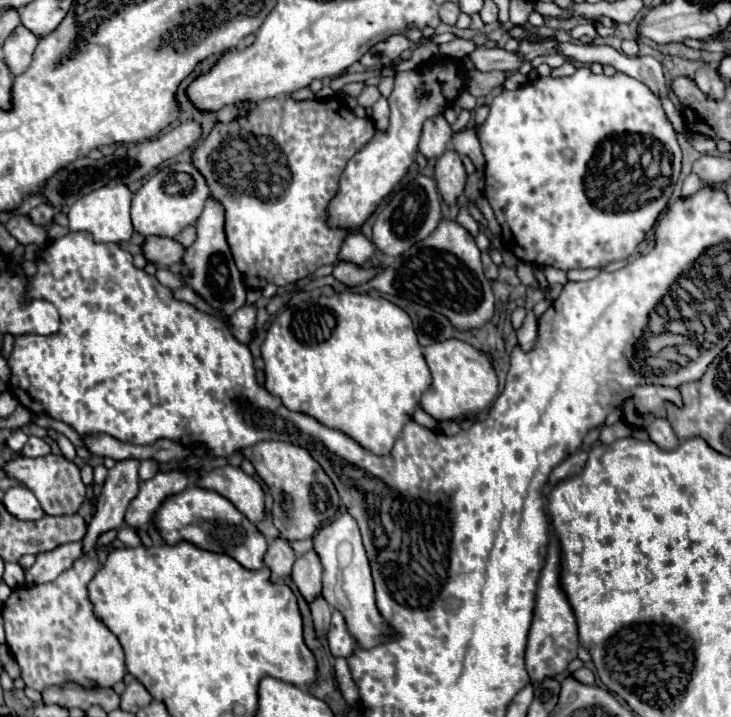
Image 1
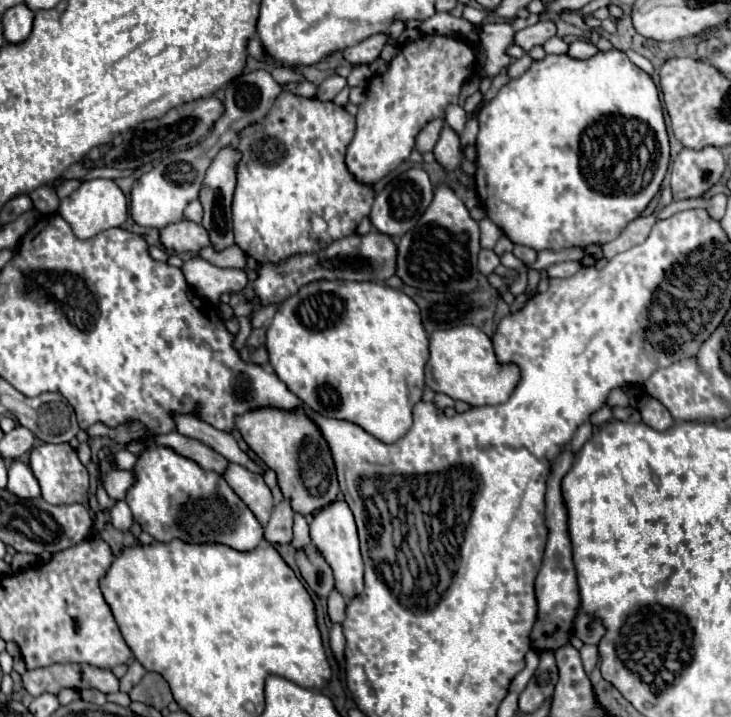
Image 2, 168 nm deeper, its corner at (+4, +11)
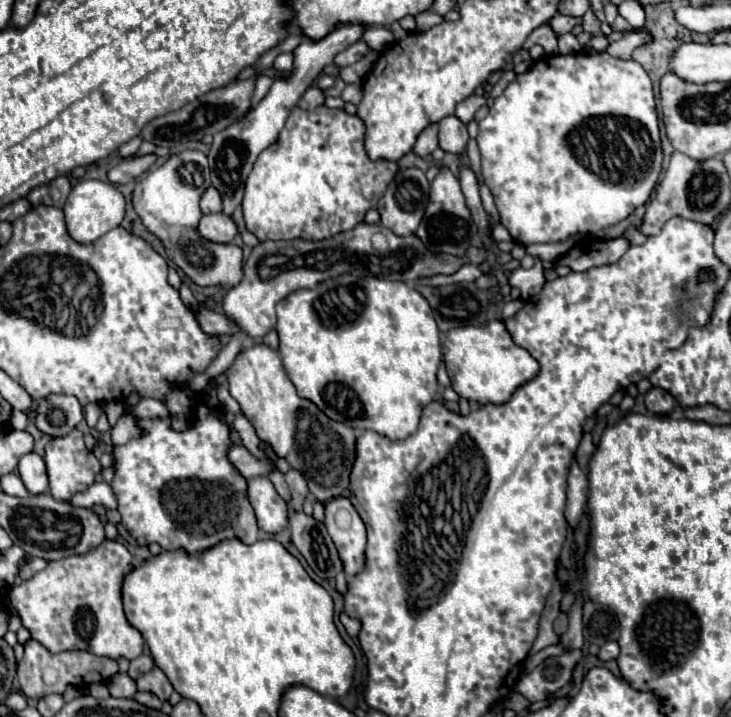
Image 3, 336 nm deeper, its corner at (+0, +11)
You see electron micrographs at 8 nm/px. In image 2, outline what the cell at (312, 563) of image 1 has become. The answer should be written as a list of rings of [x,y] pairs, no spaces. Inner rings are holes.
[[[302,515],[294,517],[294,539],[292,539],[292,547],[298,549],[306,549],[306,545],[310,543],[310,535],[308,535],[308,523],[304,521]]]

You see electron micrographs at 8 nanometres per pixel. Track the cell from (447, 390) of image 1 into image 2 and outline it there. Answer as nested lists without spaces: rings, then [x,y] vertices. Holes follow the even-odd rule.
[[[460,325],[454,329],[442,329],[438,333],[432,333],[430,361],[426,373],[426,385],[434,393],[444,393],[472,407],[500,405],[508,401],[520,379],[516,365],[498,365],[490,337],[474,325]]]

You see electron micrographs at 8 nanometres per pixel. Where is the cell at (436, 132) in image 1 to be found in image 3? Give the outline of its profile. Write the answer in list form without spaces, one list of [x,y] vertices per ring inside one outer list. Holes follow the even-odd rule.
[[[434,123],[434,125],[428,125],[428,127],[418,135],[412,151],[414,151],[416,155],[420,155],[420,157],[426,157],[426,155],[430,155],[436,147],[438,147],[438,125]]]

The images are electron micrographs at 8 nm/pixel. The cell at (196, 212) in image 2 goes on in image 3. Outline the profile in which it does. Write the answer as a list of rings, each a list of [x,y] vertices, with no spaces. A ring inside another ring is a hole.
[[[208,187],[208,191],[202,195],[200,207],[202,207],[202,213],[222,211],[222,193],[218,193],[218,189],[214,189],[214,187]]]

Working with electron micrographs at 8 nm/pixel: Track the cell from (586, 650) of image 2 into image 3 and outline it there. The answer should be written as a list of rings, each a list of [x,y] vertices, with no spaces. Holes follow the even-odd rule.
[[[608,641],[606,645],[602,645],[602,649],[600,649],[600,659],[602,661],[608,661],[608,659],[616,659],[618,657],[618,653],[620,653],[620,647],[618,647],[618,643],[616,641]]]

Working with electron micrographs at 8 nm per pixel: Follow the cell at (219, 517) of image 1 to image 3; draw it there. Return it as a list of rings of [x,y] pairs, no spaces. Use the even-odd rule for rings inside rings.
[[[204,403],[204,411],[198,411],[198,413],[204,413],[204,417],[200,417],[198,421],[194,421],[194,425],[188,427],[186,431],[174,431],[170,417],[136,419],[136,425],[138,425],[138,429],[142,431],[142,437],[130,439],[126,445],[114,447],[114,451],[112,451],[112,457],[114,457],[112,489],[114,489],[114,495],[116,495],[116,499],[118,499],[118,513],[122,515],[122,525],[130,531],[130,535],[132,535],[132,537],[138,541],[138,545],[142,545],[142,547],[148,547],[150,543],[158,543],[162,549],[168,549],[168,551],[184,549],[184,551],[190,553],[190,555],[198,555],[198,553],[202,553],[202,551],[206,551],[206,549],[210,549],[210,547],[214,547],[214,545],[218,545],[220,541],[230,539],[230,537],[238,537],[238,539],[244,541],[244,543],[254,543],[254,541],[258,539],[256,517],[254,517],[254,511],[252,511],[250,501],[248,501],[248,495],[246,495],[246,479],[238,473],[238,469],[234,469],[234,465],[232,465],[230,459],[228,459],[228,451],[230,451],[230,445],[232,445],[230,425],[224,421],[222,409],[218,411],[216,407],[208,407],[208,405]]]

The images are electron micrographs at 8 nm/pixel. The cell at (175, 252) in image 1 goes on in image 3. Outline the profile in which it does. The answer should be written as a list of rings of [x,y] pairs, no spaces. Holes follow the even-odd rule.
[[[210,213],[200,219],[200,235],[216,241],[216,243],[230,243],[238,235],[238,225],[234,217],[226,217],[226,213]]]

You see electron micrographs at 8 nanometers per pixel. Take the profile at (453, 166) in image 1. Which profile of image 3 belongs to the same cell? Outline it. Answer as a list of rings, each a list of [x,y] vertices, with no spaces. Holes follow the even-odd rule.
[[[444,117],[442,121],[438,121],[438,139],[440,139],[440,147],[448,153],[456,153],[462,155],[466,151],[466,143],[468,143],[468,131],[466,125],[456,117]]]

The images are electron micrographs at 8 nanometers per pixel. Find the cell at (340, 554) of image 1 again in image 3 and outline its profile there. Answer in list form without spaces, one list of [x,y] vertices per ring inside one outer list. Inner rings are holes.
[[[336,497],[334,501],[326,501],[324,525],[336,543],[346,575],[360,573],[364,565],[366,527],[354,505],[346,497]]]

